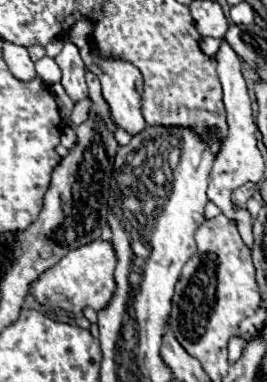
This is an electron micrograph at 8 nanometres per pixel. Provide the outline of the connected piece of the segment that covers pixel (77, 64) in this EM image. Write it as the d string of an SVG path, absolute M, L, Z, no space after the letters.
M67 41L63 51L55 57L57 65L61 67L63 71L63 79L61 79L61 85L65 87L67 95L77 103L77 101L83 101L87 97L87 85L85 85L85 65L79 57L79 49Z

